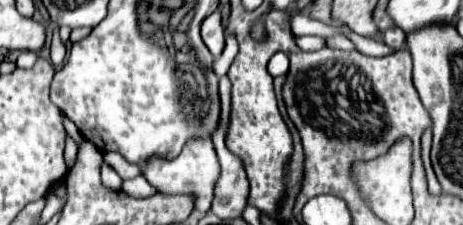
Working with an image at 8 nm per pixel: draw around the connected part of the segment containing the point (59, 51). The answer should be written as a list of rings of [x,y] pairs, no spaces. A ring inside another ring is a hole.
[[[55,27],[52,35],[50,50],[51,62],[56,68],[59,68],[64,64],[66,55],[65,46],[59,36],[59,27]]]

